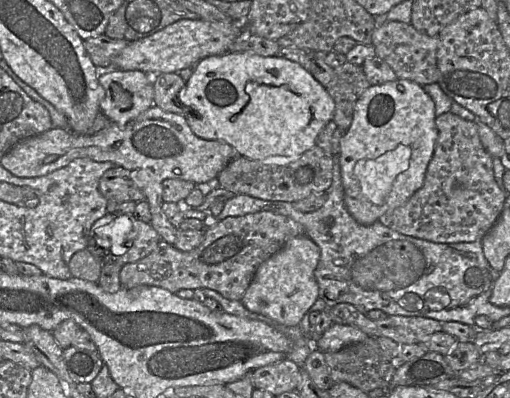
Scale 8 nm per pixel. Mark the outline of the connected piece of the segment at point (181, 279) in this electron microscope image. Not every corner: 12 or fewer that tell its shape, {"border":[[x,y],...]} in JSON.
{"border":[[229,216],[181,251],[161,240],[121,286],[210,288],[241,301],[258,267],[302,224]]}

